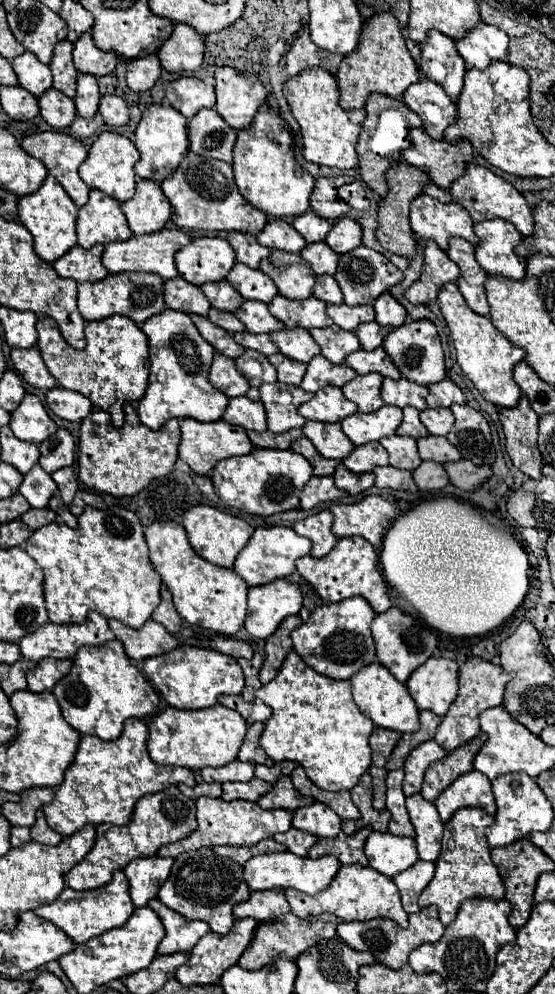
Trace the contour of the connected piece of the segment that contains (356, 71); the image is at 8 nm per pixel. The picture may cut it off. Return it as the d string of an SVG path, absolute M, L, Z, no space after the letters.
M377 13L363 23L357 49L341 61L335 79L339 87L339 103L343 109L365 107L365 101L371 93L401 97L409 85L417 83L417 65L405 47L399 21L393 17L393 13Z

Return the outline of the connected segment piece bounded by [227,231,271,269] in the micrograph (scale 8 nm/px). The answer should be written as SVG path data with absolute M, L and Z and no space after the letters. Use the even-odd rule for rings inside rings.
M231 231L231 233L227 235L227 241L229 241L229 245L235 249L237 261L239 261L239 263L245 263L245 265L249 265L249 267L253 267L253 269L257 269L259 263L261 263L261 259L265 259L265 257L271 253L267 247L259 245L257 239L255 239L253 235L249 235L249 233Z

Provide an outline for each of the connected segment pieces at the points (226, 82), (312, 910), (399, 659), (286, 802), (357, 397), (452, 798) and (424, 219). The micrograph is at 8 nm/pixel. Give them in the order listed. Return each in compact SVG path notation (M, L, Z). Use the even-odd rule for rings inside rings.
M219 67L215 71L215 111L233 129L245 129L257 109L267 99L267 89L251 73L237 73L231 67Z
M359 863L341 865L335 881L317 895L305 895L295 889L287 889L285 897L291 905L291 913L295 913L297 917L317 917L321 913L333 913L341 921L369 921L375 917L387 917L399 927L407 927L407 913L401 907L399 889L393 879Z
M391 607L385 613L379 613L373 619L373 623L371 623L371 631L373 631L375 645L377 645L377 659L379 659L379 663L383 667L387 667L391 671L391 675L397 681L401 681L401 683L405 683L409 679L409 675L421 663L425 663L433 655L433 651L437 647L437 639L431 633L431 629L427 625L423 625L421 621L417 621L415 617L403 613L397 607Z
M279 777L277 783L273 785L273 803L275 807L281 807L281 809L299 809L299 807L305 807L305 805L311 805L313 799L311 797L303 797L299 791L295 791L293 783L289 777Z
M367 373L367 375L357 375L349 383L345 383L341 391L347 399L357 403L361 413L371 413L383 405L381 383L383 377L379 373Z
M469 771L461 775L457 781L453 781L435 799L435 807L439 811L441 821L447 821L461 807L479 807L489 815L495 815L497 811L491 793L491 781L479 771Z
M425 193L411 203L411 229L421 239L433 239L441 249L447 247L451 237L463 237L471 245L479 241L467 209L459 203L441 203Z

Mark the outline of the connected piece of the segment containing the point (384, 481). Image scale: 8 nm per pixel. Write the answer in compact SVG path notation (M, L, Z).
M391 465L377 467L375 471L375 487L387 487L387 489L401 489L401 491L417 491L417 485L411 477L411 471L395 469Z

